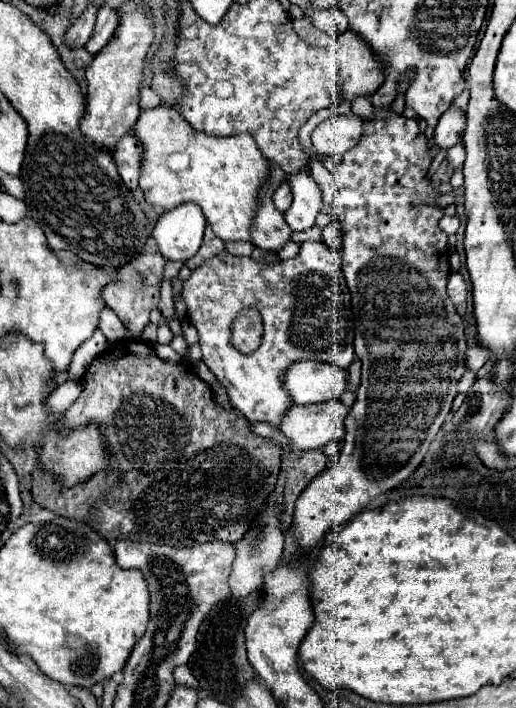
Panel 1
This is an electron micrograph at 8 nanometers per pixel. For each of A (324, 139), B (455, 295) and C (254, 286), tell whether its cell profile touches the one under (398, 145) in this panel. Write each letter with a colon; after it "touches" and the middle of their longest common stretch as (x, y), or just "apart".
A: touches (359, 140)
B: touches (447, 292)
C: touches (352, 316)

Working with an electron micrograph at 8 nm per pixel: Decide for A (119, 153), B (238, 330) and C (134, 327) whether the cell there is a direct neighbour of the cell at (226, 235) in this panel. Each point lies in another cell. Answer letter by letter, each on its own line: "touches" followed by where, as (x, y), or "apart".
A: touches (141, 156)
B: apart
C: apart

